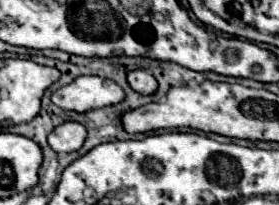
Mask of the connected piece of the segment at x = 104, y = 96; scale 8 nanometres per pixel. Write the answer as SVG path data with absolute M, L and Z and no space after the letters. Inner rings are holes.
M77 77L73 83L53 91L51 95L51 101L57 107L77 113L117 105L123 99L125 99L123 89L115 81L103 77Z

